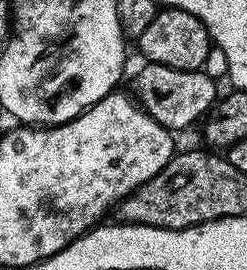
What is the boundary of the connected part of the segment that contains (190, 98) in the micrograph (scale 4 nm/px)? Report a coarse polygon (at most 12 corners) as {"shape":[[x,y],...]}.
{"shape":[[144,64],[138,104],[165,128],[202,122],[217,81],[198,69]]}

